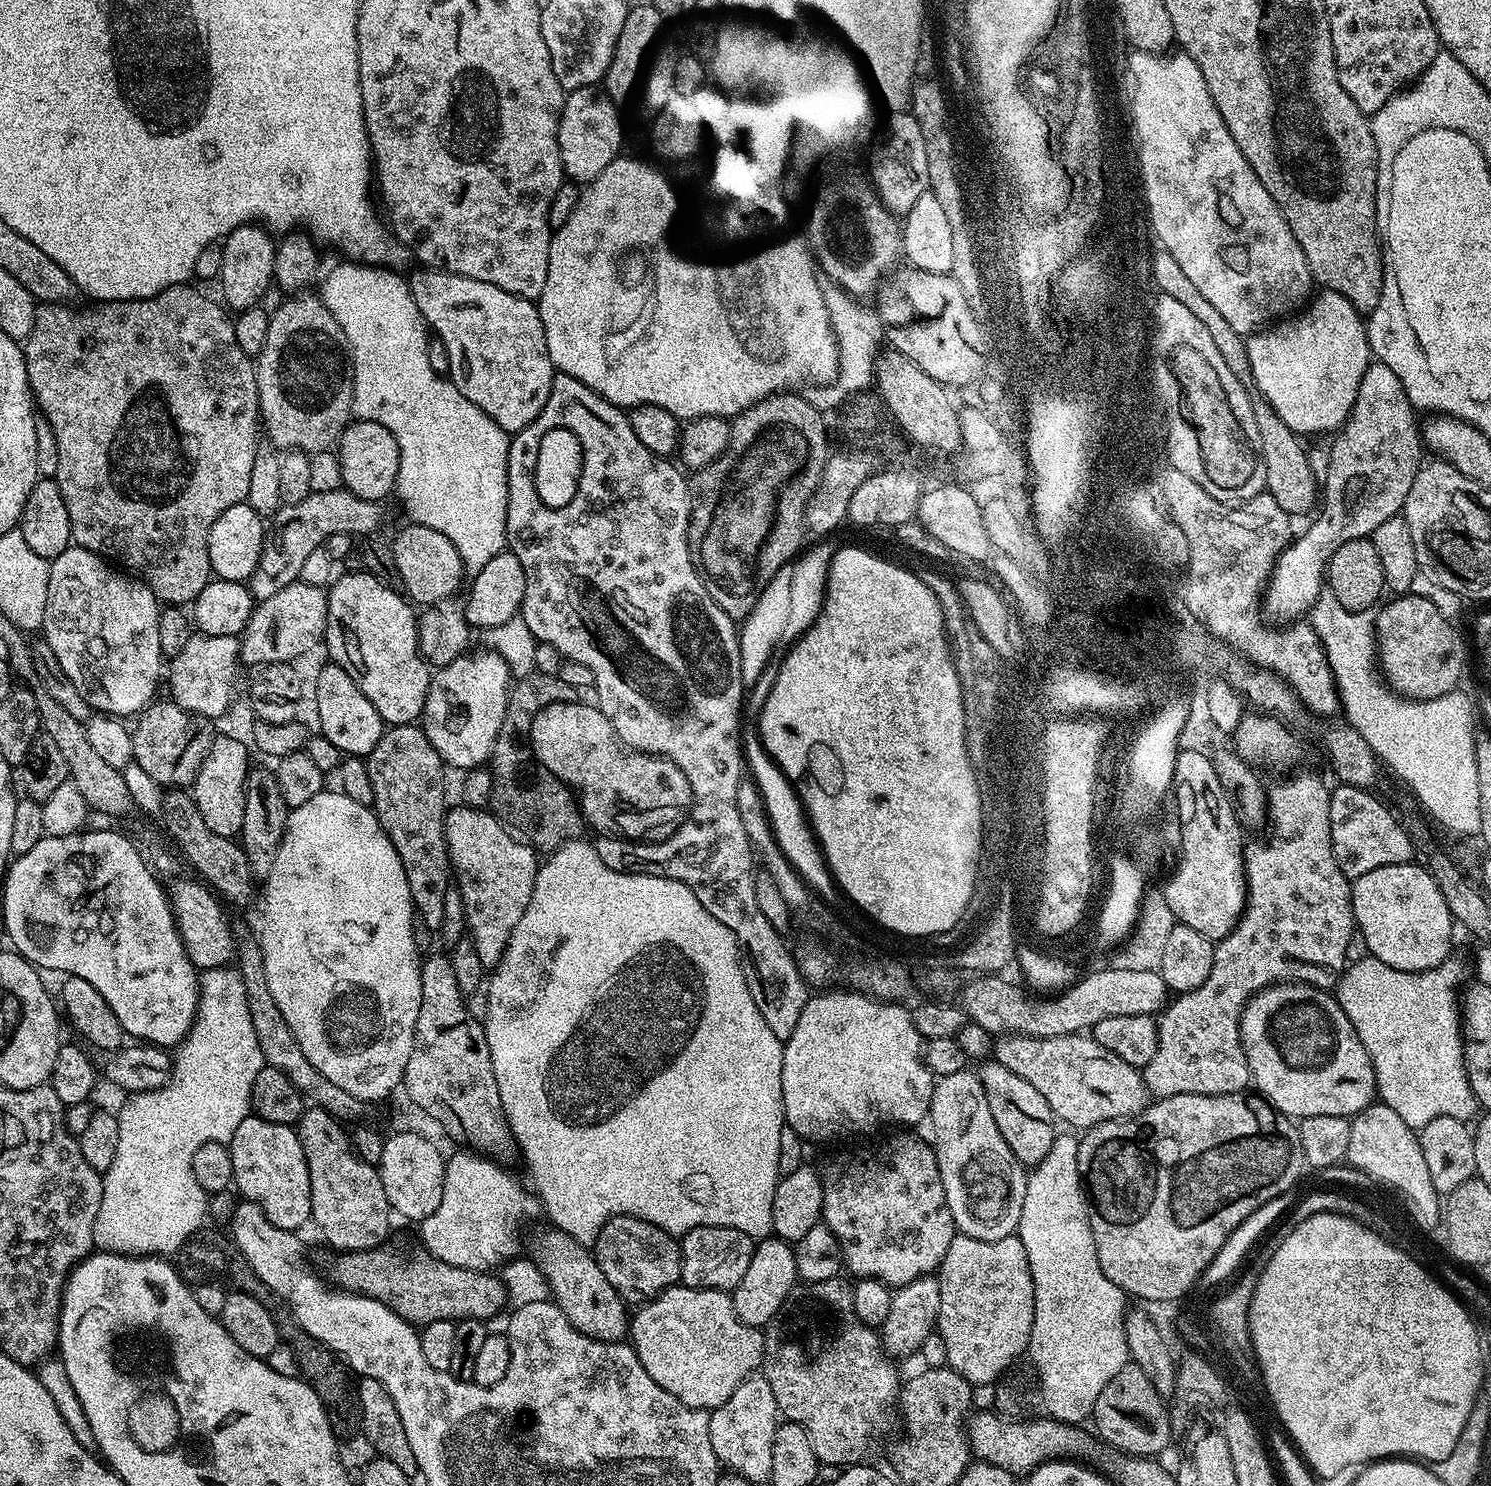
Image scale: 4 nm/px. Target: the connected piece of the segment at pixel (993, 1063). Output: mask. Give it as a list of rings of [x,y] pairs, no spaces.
[[[986,1059],[979,1065],[978,1075],[982,1082],[982,1090],[986,1090],[986,1102],[990,1102],[990,1114],[994,1114],[994,1123],[1002,1130],[1002,1138],[1006,1138],[1006,1146],[1014,1150],[1014,1158],[1025,1166],[1040,1164],[1054,1138],[1058,1135],[1058,1124],[1052,1115],[1050,1106],[1026,1078],[1018,1078],[1014,1070],[1006,1070],[1006,1066],[997,1060]]]

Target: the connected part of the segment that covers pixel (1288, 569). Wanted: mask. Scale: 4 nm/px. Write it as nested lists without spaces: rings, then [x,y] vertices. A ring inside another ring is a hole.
[[[1379,362],[1369,363],[1366,374],[1362,374],[1362,386],[1358,386],[1358,394],[1354,398],[1354,406],[1352,412],[1348,415],[1348,422],[1343,428],[1335,433],[1334,439],[1336,441],[1332,444],[1332,452],[1327,453],[1326,467],[1322,477],[1322,500],[1324,496],[1324,505],[1320,508],[1320,513],[1316,516],[1316,521],[1309,526],[1308,532],[1304,532],[1295,537],[1292,543],[1284,549],[1279,558],[1276,560],[1276,565],[1272,568],[1272,574],[1268,577],[1268,583],[1262,593],[1262,612],[1265,617],[1273,625],[1287,626],[1293,622],[1299,621],[1301,618],[1307,617],[1311,613],[1314,602],[1318,598],[1318,594],[1325,587],[1326,573],[1328,570],[1328,563],[1330,558],[1338,550],[1338,546],[1342,546],[1346,542],[1354,542],[1355,540],[1363,540],[1371,537],[1374,530],[1378,530],[1378,526],[1382,526],[1382,522],[1386,522],[1386,518],[1397,515],[1398,510],[1404,507],[1404,496],[1410,494],[1410,486],[1414,486],[1414,478],[1420,472],[1422,465],[1426,460],[1426,445],[1422,439],[1422,428],[1418,423],[1416,424],[1416,416],[1418,417],[1417,409],[1413,408],[1411,404],[1405,402],[1403,399],[1396,400],[1396,396],[1402,393],[1402,382],[1398,382],[1398,374],[1394,374],[1394,370],[1390,370],[1390,366],[1381,364]]]

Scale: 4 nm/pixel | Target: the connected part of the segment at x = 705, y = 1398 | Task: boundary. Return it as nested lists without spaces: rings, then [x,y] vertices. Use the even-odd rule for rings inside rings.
[[[682,1282],[658,1293],[653,1300],[639,1305],[631,1313],[630,1343],[646,1374],[650,1374],[662,1390],[670,1390],[670,1394],[686,1406],[705,1410],[722,1406],[722,1402],[738,1390],[740,1383],[764,1362],[763,1331],[751,1328],[738,1318],[729,1293],[719,1292],[717,1288],[688,1288]]]

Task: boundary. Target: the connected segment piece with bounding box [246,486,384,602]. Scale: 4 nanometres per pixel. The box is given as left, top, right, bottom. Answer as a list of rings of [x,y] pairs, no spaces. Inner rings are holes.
[[[341,486],[338,490],[311,492],[302,502],[281,503],[280,509],[270,518],[267,525],[262,554],[254,574],[246,582],[252,591],[253,601],[259,602],[278,594],[286,586],[297,583],[302,574],[302,565],[313,550],[324,546],[326,538],[334,534],[346,534],[353,538],[368,538],[384,520],[384,512],[375,500],[358,498]]]

